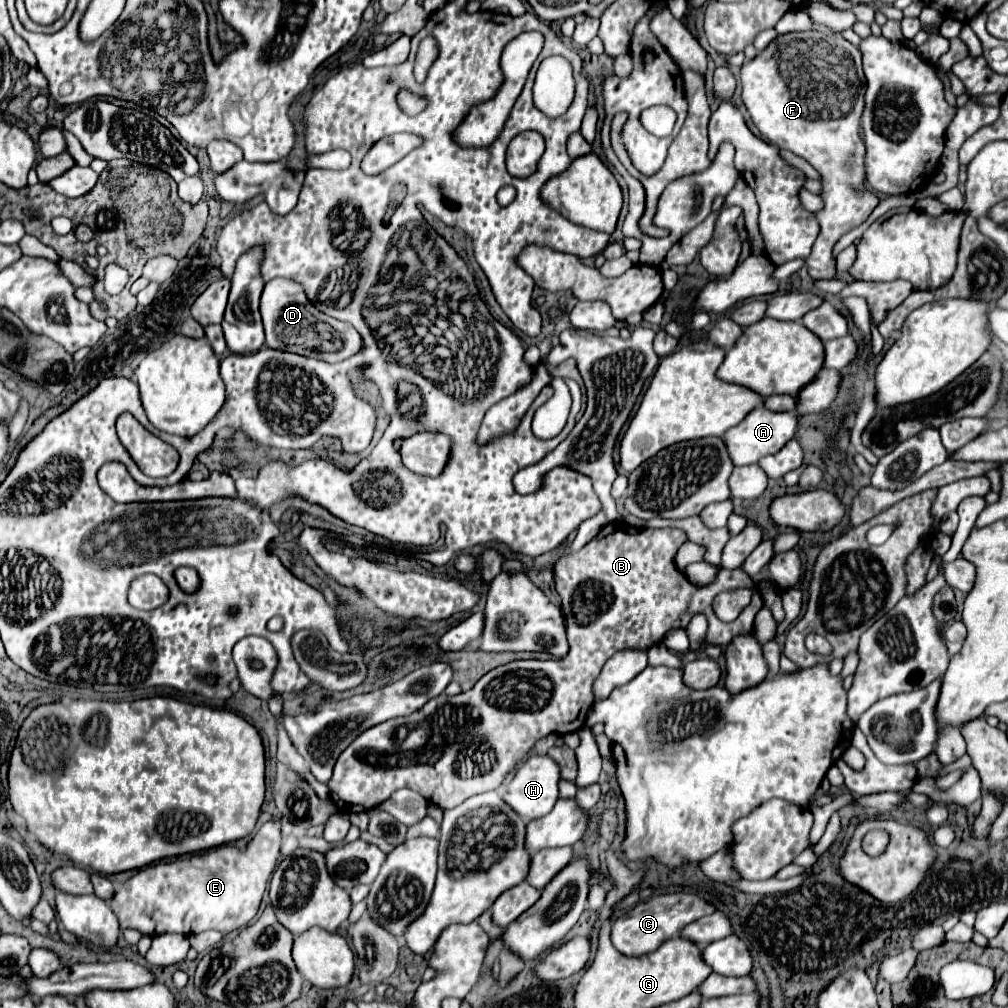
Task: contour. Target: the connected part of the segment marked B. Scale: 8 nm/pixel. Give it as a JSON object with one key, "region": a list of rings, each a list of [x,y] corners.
{"region":[[[610,523],[580,551],[560,557],[554,563],[554,581],[556,581],[556,591],[562,597],[562,613],[566,619],[566,633],[570,641],[568,655],[560,661],[512,661],[500,665],[488,671],[472,689],[456,697],[442,695],[438,697],[438,701],[442,703],[428,703],[426,709],[418,709],[418,713],[412,713],[410,717],[398,717],[394,721],[386,721],[366,729],[362,735],[358,735],[356,741],[350,743],[350,747],[344,753],[340,753],[334,765],[334,773],[328,781],[330,799],[336,803],[338,811],[342,813],[368,811],[386,801],[394,791],[402,787],[418,791],[424,799],[436,803],[442,809],[452,809],[470,795],[496,789],[506,779],[506,775],[516,767],[516,763],[528,755],[528,751],[534,747],[538,739],[550,733],[564,735],[584,727],[586,715],[594,705],[592,685],[600,675],[604,663],[612,657],[612,653],[624,647],[648,649],[660,643],[672,627],[686,629],[694,613],[704,613],[708,617],[706,643],[728,645],[734,637],[748,635],[752,631],[754,615],[764,605],[758,593],[754,593],[752,603],[744,607],[742,613],[732,623],[724,623],[716,617],[712,601],[722,591],[754,587],[754,581],[750,577],[742,577],[742,573],[720,569],[718,581],[714,585],[708,585],[706,589],[694,589],[694,585],[690,585],[690,581],[686,581],[686,577],[674,565],[674,553],[684,541],[686,535],[680,529],[648,529],[648,527],[638,529],[628,523]]]}

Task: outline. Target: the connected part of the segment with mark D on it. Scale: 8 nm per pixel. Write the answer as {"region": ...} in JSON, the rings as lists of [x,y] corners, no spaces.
{"region":[[[282,277],[268,281],[262,293],[260,313],[264,321],[264,331],[266,331],[266,347],[270,349],[290,351],[290,353],[298,353],[314,359],[324,359],[330,363],[342,361],[360,351],[362,337],[358,335],[358,331],[348,323],[342,323],[338,319],[332,319],[320,313],[310,303],[304,287],[298,281],[282,279]]]}

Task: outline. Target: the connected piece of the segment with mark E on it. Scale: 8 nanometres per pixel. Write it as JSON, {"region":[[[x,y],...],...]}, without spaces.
{"region":[[[266,821],[256,831],[256,835],[252,835],[246,841],[244,847],[240,847],[238,843],[226,843],[216,849],[208,849],[170,861],[158,861],[154,865],[142,867],[136,875],[132,875],[124,885],[116,889],[114,897],[110,899],[110,907],[122,921],[122,929],[136,929],[142,933],[142,937],[152,937],[162,933],[196,935],[208,929],[230,933],[234,929],[248,925],[256,915],[278,855],[280,855],[280,825],[274,821]]]}

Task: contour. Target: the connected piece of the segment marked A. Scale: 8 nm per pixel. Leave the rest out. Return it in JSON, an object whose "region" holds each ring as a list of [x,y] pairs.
{"region":[[[766,407],[754,409],[750,415],[744,417],[744,421],[732,429],[726,431],[726,447],[730,449],[730,459],[734,465],[750,465],[758,463],[762,457],[778,453],[790,439],[794,439],[798,431],[798,415],[796,413],[776,413]]]}

